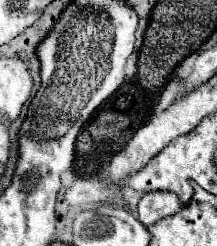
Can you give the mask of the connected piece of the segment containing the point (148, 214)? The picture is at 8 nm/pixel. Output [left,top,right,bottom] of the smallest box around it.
[138,191,182,227]

